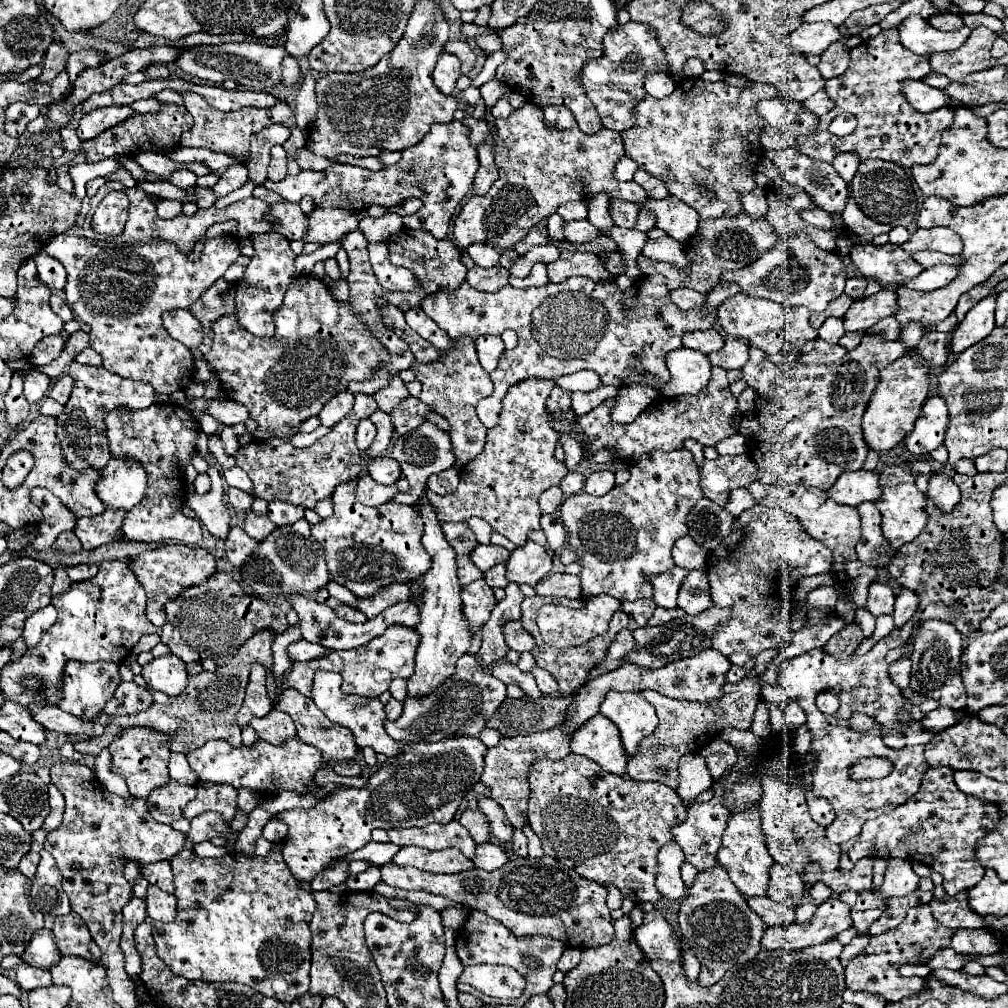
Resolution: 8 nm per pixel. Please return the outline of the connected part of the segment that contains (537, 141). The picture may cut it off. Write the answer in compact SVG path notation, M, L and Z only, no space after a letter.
M527 102L509 118L495 118L497 134L493 142L495 164L499 168L499 188L487 196L473 196L455 218L453 236L461 248L485 242L493 248L509 250L527 236L533 226L557 212L563 202L591 202L595 194L607 192L611 200L627 200L639 208L635 230L649 232L657 216L645 206L647 192L635 182L617 182L613 176L617 160L625 154L619 132L601 128L597 134L585 134L579 128L545 128L543 110Z

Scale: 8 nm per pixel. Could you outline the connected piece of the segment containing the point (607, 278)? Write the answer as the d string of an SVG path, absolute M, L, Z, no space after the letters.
M561 250L561 256L549 264L549 280L563 282L571 276L587 276L591 280L605 284L611 284L617 278L603 266L599 254L581 250Z

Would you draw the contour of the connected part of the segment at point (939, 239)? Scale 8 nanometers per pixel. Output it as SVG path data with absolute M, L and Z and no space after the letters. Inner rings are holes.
M919 228L911 236L911 240L903 244L903 250L909 254L923 250L937 250L955 256L961 252L961 238L949 228L929 228L929 230Z

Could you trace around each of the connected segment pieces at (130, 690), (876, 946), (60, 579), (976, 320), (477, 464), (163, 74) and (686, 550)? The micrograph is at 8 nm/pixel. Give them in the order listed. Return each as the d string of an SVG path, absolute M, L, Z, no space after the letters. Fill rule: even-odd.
M121 682L115 690L115 698L103 708L103 712L109 716L133 714L133 712L141 712L141 710L149 708L151 702L153 700L151 700L147 688L141 688L135 682Z
M917 904L909 910L905 920L897 928L871 936L869 946L857 958L849 960L849 964L845 968L845 984L849 990L863 990L863 992L879 994L887 1002L899 1002L907 996L913 996L913 994L921 992L921 988L911 988L911 986L907 986L907 982L899 982L899 974L895 972L897 966L905 964L905 962L925 964L933 952L949 946L951 936L953 936L951 928L945 928L943 924L935 922L929 904Z
M57 568L57 570L55 570L55 582L53 582L53 586L51 586L53 596L67 592L67 590L69 590L69 586L71 586L69 576L67 576L67 574L59 574L59 568Z
M989 294L979 300L963 318L963 322L955 328L951 336L951 350L963 352L969 344L977 344L995 328L995 300L997 294Z
M529 378L515 384L505 394L497 428L487 430L483 452L461 468L457 490L451 496L439 496L429 490L429 500L433 500L433 508L441 522L463 522L471 516L479 516L487 520L493 530L519 546L527 542L529 532L541 528L539 496L559 486L561 478L569 474L567 466L553 458L557 432L551 428L551 414L545 408L553 386L555 380Z
M153 64L145 70L145 74L153 80L165 80L165 78L169 78L171 72L169 72L169 66L165 66L165 64Z
M683 536L675 542L673 546L673 560L677 566L683 566L687 570L695 570L707 564L707 556L709 552L705 548L701 548L695 540L691 540L691 536Z

